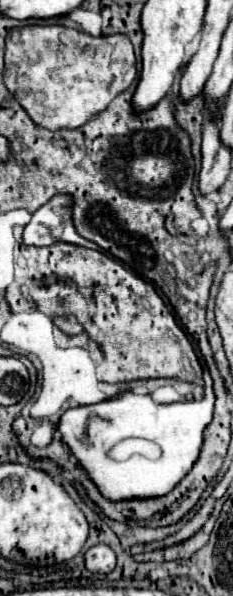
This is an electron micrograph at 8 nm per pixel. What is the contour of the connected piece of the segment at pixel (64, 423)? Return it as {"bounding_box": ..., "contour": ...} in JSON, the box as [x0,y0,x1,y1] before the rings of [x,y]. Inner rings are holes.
{"bounding_box":[58,379,214,501],"contour":[[[206,379],[202,399],[160,405],[148,393],[138,395],[134,391],[122,391],[116,397],[94,405],[68,409],[60,417],[58,431],[62,433],[62,441],[70,447],[72,455],[88,471],[88,475],[92,477],[92,481],[98,485],[100,493],[106,499],[112,501],[148,499],[166,495],[190,471],[200,453],[202,431],[212,421],[212,409],[214,409],[214,393],[210,379]],[[94,415],[112,423],[109,431],[117,431],[117,447],[124,450],[125,460],[110,457],[108,443],[104,443],[104,449],[96,449],[90,443],[86,429],[90,417]]]}

